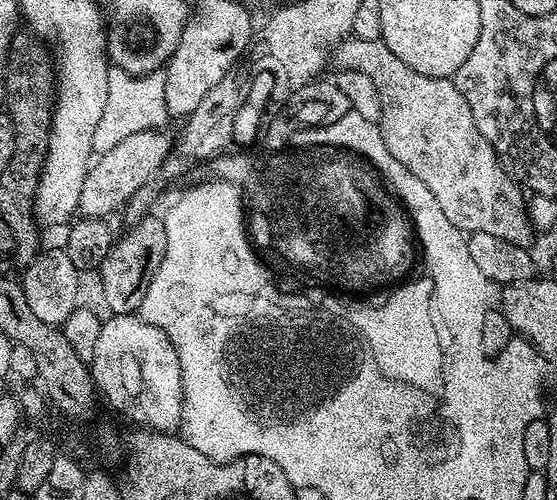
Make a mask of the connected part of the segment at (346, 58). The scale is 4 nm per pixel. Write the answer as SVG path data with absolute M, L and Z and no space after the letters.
M354 37L340 39L333 47L333 63L336 63L334 65L336 68L344 71L360 71L369 77L373 77L373 85L377 85L377 94L381 96L381 117L378 124L381 137L385 141L385 149L389 149L389 153L393 153L393 157L397 157L397 161L401 161L401 165L405 165L405 169L409 169L409 173L413 173L413 177L420 179L425 185L425 189L429 189L429 193L433 193L433 197L437 197L437 205L441 205L445 217L449 217L449 221L453 221L453 225L458 231L464 233L480 231L481 233L489 233L493 237L501 237L501 241L509 241L518 247L530 248L532 246L531 238L537 235L537 231L531 225L528 200L526 198L523 200L523 195L525 196L524 188L516 183L507 174L505 168L499 164L499 158L493 149L493 145L489 145L489 141L485 141L485 137L481 137L481 133L473 121L473 113L469 113L469 101L465 101L465 97L457 89L454 78L430 79L413 69L409 69L409 65L405 65L405 61L401 61L392 53L389 45L385 45L382 39L377 41L361 41Z

